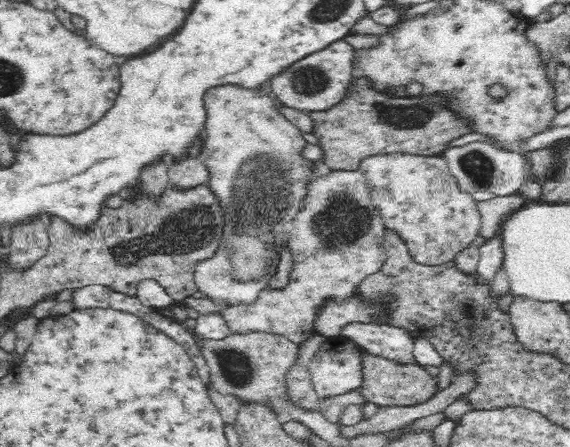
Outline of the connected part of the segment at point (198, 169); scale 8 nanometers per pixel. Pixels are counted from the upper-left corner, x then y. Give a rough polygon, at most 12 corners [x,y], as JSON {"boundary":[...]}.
{"boundary":[[201,157],[169,165],[170,189],[209,189],[209,174]]}

